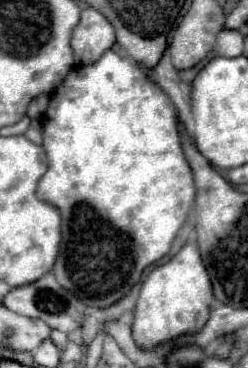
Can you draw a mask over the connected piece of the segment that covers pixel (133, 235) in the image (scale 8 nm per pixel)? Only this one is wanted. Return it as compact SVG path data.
M107 50L91 66L73 68L71 74L67 74L67 78L61 82L61 86L51 94L49 108L43 116L43 148L49 158L49 170L39 180L37 194L41 200L57 206L63 214L63 240L61 240L61 252L55 262L53 274L55 274L57 282L63 288L71 290L71 294L75 294L83 304L99 306L99 308L109 306L109 304L117 302L119 298L123 298L133 288L133 284L141 278L141 272L145 270L145 266L161 260L171 250L171 242L177 236L179 228L185 224L191 204L195 200L195 184L193 184L191 168L189 168L189 164L183 156L183 148L181 148L177 110L175 110L171 98L165 94L165 90L161 86L157 86L135 60L131 60L127 56L119 56L113 50Z

